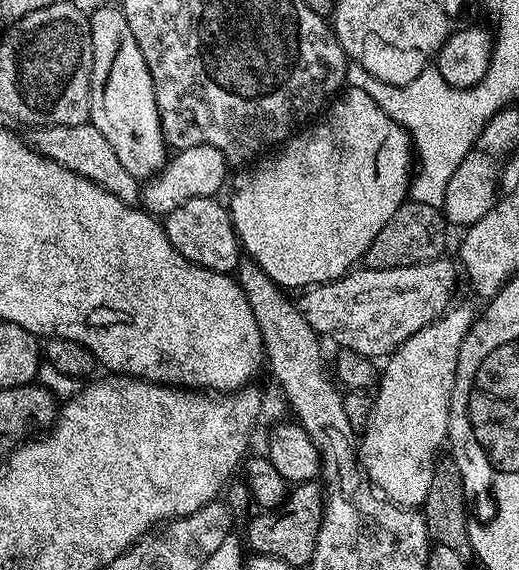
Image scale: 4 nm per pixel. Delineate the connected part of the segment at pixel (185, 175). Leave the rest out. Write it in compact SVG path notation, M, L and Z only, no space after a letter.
M207 144L175 151L161 172L142 184L141 207L155 218L164 218L176 206L184 206L188 198L217 197L226 180L226 168L226 155Z

